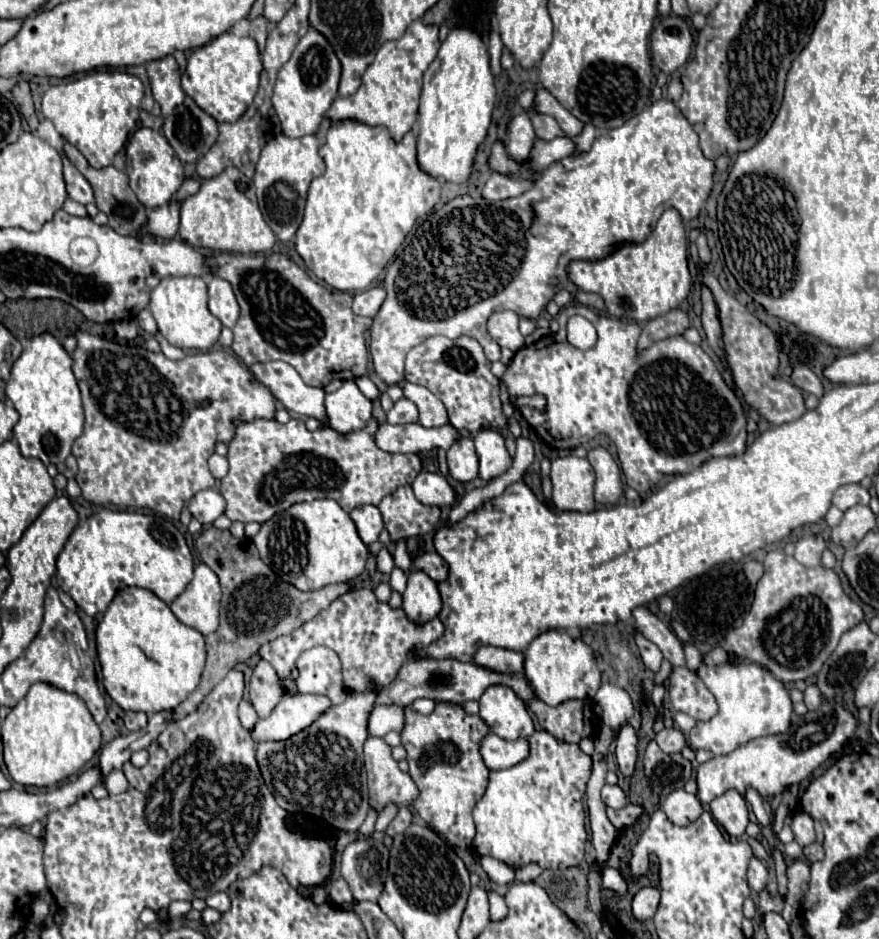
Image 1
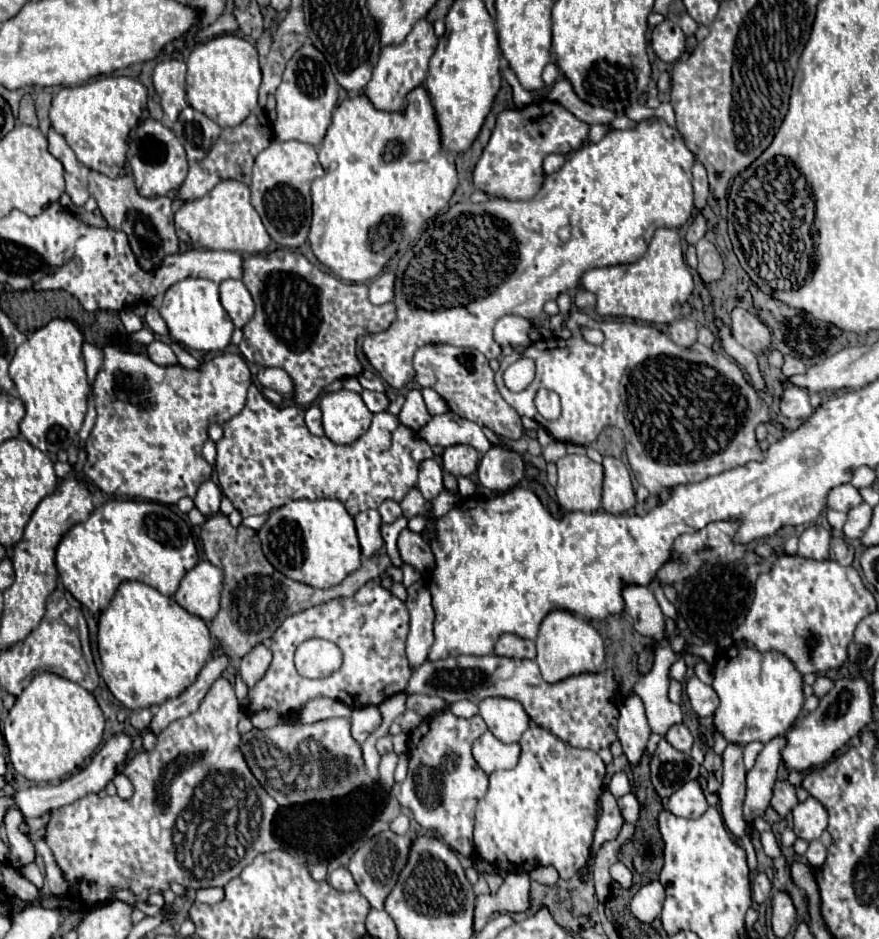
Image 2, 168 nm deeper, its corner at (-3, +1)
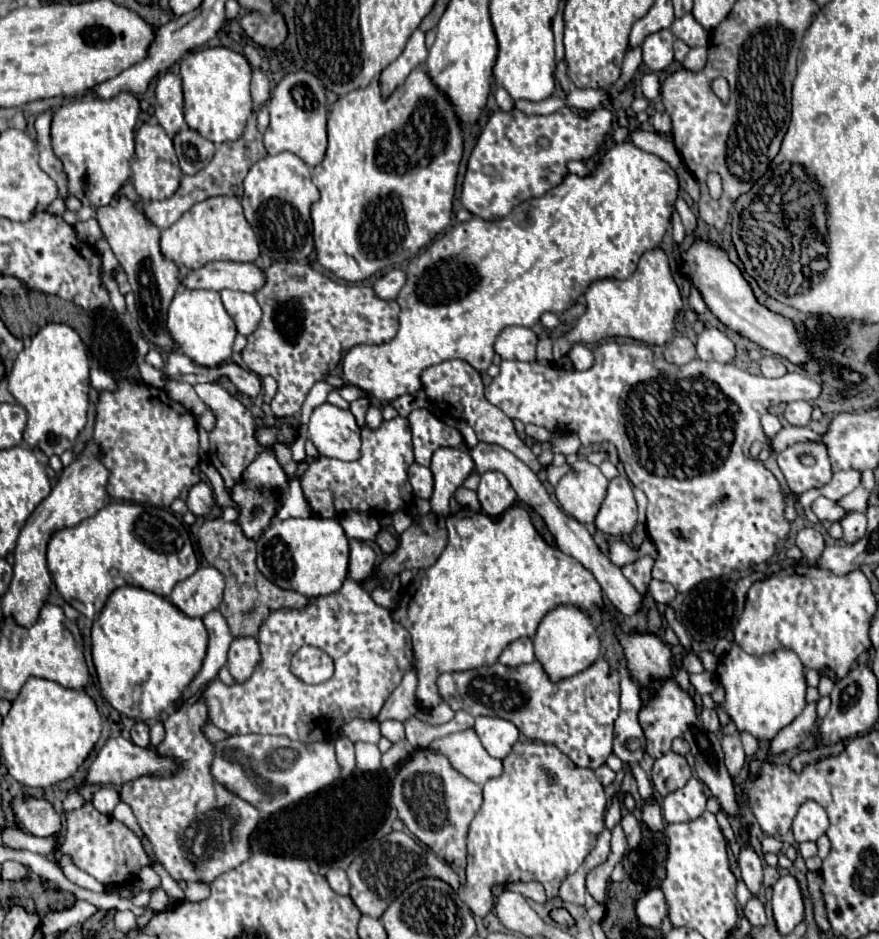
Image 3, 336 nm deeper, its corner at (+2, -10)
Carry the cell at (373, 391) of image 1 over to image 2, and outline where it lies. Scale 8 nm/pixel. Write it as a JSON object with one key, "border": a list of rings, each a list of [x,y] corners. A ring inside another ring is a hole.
{"border":[[[363,391],[361,397],[363,397],[363,401],[365,401],[365,405],[367,405],[367,409],[369,409],[371,413],[387,411],[387,407],[389,407],[389,399],[387,399],[385,393],[377,393],[377,391]]]}

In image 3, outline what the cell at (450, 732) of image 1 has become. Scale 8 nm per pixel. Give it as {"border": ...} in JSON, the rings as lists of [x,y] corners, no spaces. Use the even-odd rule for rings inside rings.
{"border":[[[418,748],[410,754],[410,762],[400,768],[400,772],[394,778],[392,786],[392,804],[398,810],[400,820],[406,824],[406,828],[428,848],[434,850],[436,856],[446,860],[454,868],[464,868],[466,866],[466,834],[472,818],[482,806],[482,788],[468,780],[466,776],[460,776],[456,768],[452,768],[450,760],[432,748]]]}

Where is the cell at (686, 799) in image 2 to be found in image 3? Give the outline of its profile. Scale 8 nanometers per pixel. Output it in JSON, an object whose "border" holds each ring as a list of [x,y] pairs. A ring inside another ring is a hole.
{"border":[[[690,778],[688,784],[662,800],[662,816],[668,824],[672,822],[692,822],[702,816],[706,808],[706,796],[702,784],[696,778]]]}

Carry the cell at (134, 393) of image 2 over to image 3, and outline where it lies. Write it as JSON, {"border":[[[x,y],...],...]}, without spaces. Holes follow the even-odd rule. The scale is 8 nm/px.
{"border":[[[128,378],[118,380],[114,392],[100,392],[96,406],[94,442],[100,446],[100,462],[108,468],[108,496],[112,500],[126,500],[136,504],[152,504],[158,508],[170,508],[180,498],[186,500],[194,484],[200,482],[196,474],[198,466],[198,418],[180,402],[172,402],[166,390],[150,384],[134,382]]]}

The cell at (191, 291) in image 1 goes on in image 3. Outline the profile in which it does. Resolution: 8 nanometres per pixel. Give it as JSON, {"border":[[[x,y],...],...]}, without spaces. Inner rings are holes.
{"border":[[[184,290],[176,292],[166,316],[166,328],[178,348],[200,366],[218,366],[226,362],[232,354],[232,344],[236,338],[234,320],[222,306],[220,294],[212,290]]]}

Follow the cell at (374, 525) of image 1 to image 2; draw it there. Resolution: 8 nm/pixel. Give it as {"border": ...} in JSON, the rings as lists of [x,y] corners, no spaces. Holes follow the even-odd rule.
{"border":[[[367,509],[355,517],[355,527],[357,527],[357,537],[359,537],[363,557],[371,557],[383,547],[379,525],[381,525],[381,517],[373,509]]]}

